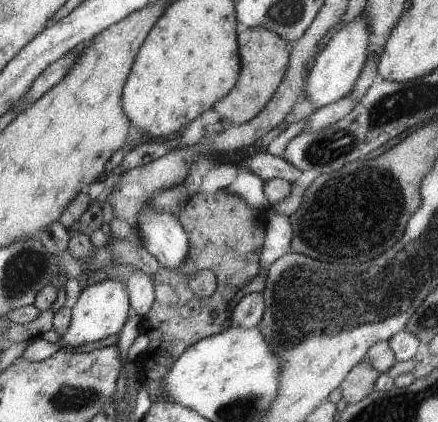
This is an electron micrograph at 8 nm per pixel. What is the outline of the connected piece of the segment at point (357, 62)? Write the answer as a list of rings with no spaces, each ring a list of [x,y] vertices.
[[[356,16],[337,29],[324,49],[317,53],[312,69],[307,77],[305,90],[307,97],[314,103],[316,109],[323,108],[353,91],[356,80],[368,57],[369,23],[362,17]]]

